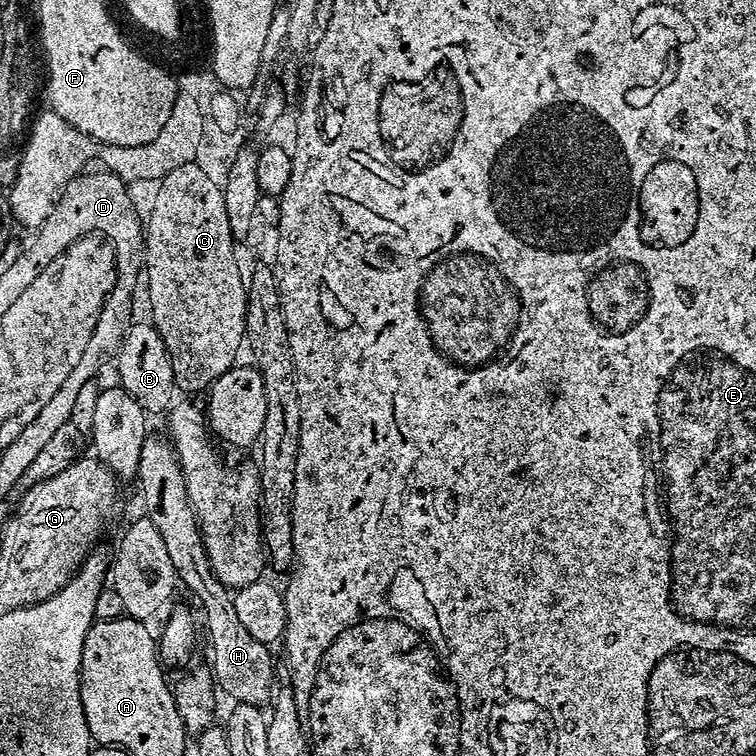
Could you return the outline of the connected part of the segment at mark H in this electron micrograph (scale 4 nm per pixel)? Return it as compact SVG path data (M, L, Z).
M149 434L142 442L142 454L138 458L138 470L134 477L135 483L140 483L140 492L144 495L144 508L146 519L154 522L158 526L158 534L162 534L162 542L166 542L166 551L170 554L170 562L174 562L176 579L181 585L184 584L200 599L200 604L204 607L204 620L202 622L208 626L208 640L212 643L212 661L210 667L214 673L214 679L219 691L228 696L233 696L233 701L242 704L254 704L264 706L273 699L274 687L272 688L272 656L269 645L258 642L258 638L253 638L238 618L238 613L234 610L232 601L233 593L228 585L224 584L212 573L212 567L208 561L208 555L204 549L204 538L200 534L200 525L196 522L196 511L192 508L192 503L188 500L188 483L184 477L184 471L180 465L180 459L176 453L176 447L172 444L167 435L155 436Z

